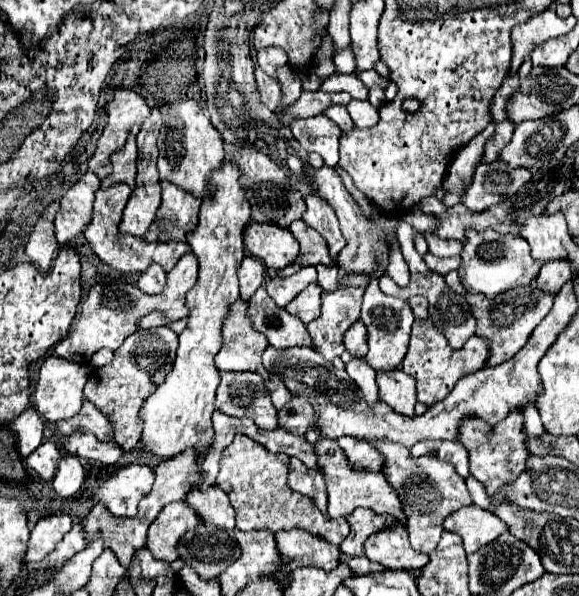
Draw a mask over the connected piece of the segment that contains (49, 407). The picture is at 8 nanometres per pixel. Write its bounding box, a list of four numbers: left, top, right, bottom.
[34,356,90,422]

